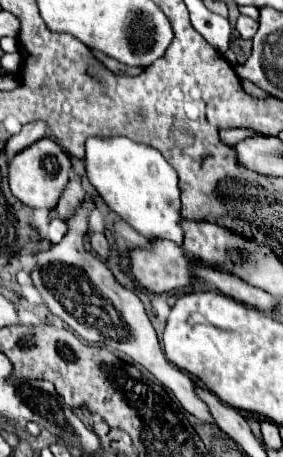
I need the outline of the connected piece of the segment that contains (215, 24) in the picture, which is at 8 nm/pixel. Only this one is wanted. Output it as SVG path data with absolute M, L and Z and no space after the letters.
M212 16L212 20L210 20L210 34L202 34L202 36L220 54L224 54L228 50L228 46L230 46L230 34L232 34L230 20L222 18L222 16Z

